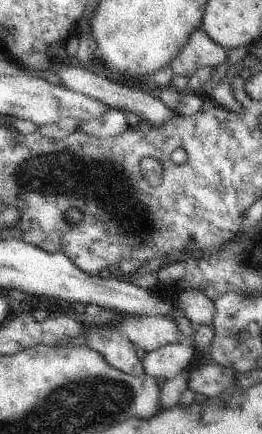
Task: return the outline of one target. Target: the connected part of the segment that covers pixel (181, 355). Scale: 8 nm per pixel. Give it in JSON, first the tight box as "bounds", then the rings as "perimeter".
{"bounds":[141,344,194,379],"perimeter":[[[166,344],[158,349],[149,351],[141,361],[144,373],[156,379],[173,378],[188,367],[194,355],[192,344]]]}

